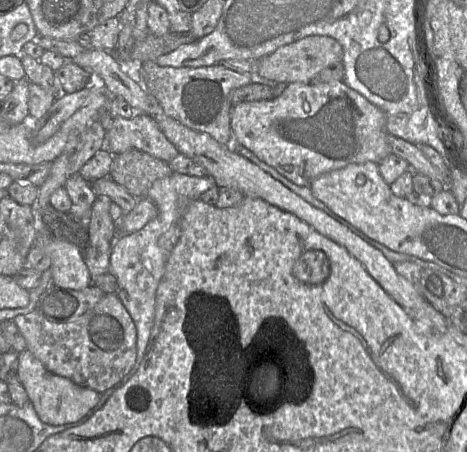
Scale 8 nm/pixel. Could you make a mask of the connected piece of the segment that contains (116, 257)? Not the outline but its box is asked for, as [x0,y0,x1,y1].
[109,172,216,366]

